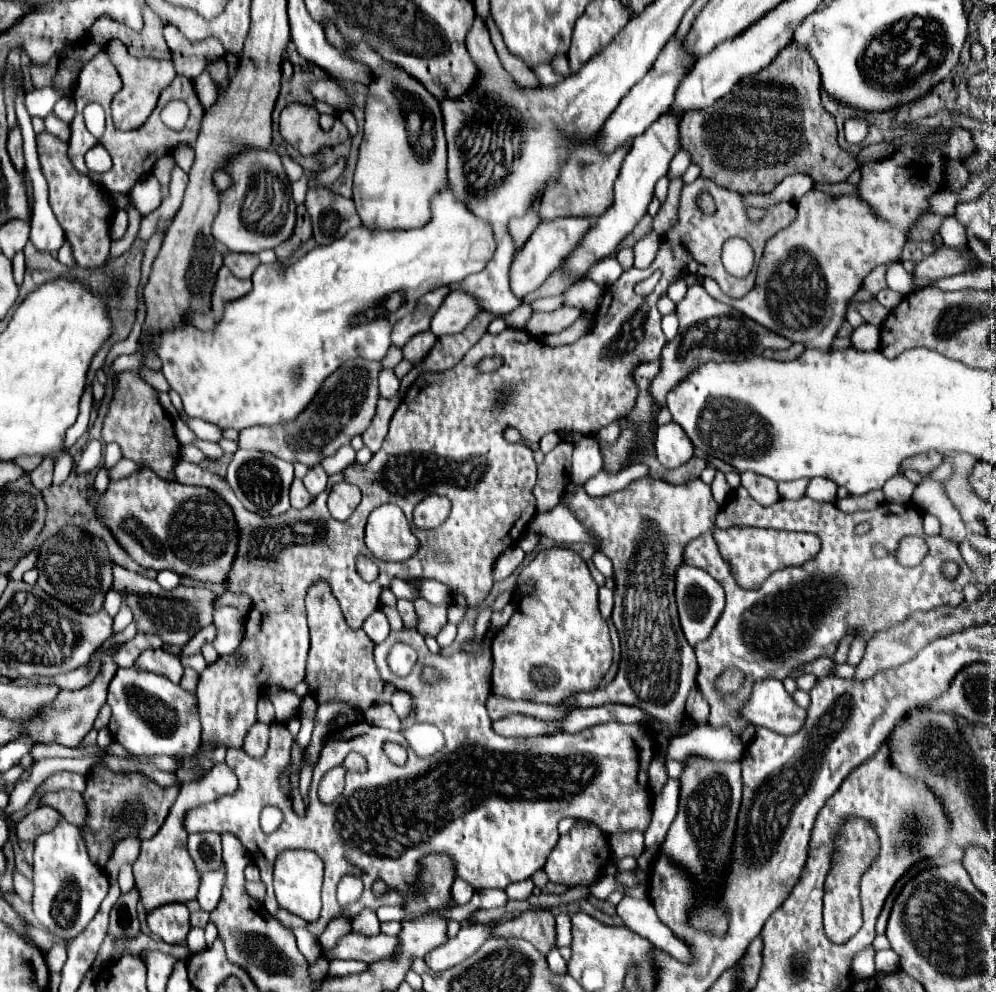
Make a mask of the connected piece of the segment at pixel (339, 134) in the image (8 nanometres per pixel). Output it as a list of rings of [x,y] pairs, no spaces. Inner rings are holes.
[[[293,102],[283,108],[279,118],[279,134],[303,156],[311,156],[325,146],[343,144],[349,138],[349,132],[341,122],[335,122],[331,130],[323,130],[317,122],[315,106],[303,102]]]

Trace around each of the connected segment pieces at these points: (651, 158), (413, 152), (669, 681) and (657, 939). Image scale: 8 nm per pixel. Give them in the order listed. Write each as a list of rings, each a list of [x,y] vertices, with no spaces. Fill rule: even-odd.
[[[663,114],[659,120],[655,120],[651,124],[651,128],[643,136],[637,136],[637,140],[633,140],[633,146],[631,146],[629,154],[625,156],[621,172],[615,180],[613,204],[597,218],[597,222],[591,228],[587,228],[581,242],[569,252],[569,256],[563,260],[561,268],[557,270],[557,272],[561,272],[567,286],[573,286],[573,284],[585,280],[589,268],[593,264],[609,258],[617,250],[621,240],[627,234],[631,234],[633,228],[643,220],[643,216],[647,214],[647,206],[653,200],[655,182],[659,178],[667,176],[669,162],[679,152],[679,120],[681,118],[677,118],[677,116]]]
[[[329,24],[325,28],[329,44],[365,62],[375,78],[369,84],[365,108],[365,134],[353,176],[353,202],[361,222],[369,230],[409,230],[431,220],[431,198],[447,186],[447,144],[439,102],[421,82],[405,70],[385,64],[367,44],[349,46]]]
[[[651,476],[633,480],[621,492],[601,498],[591,498],[569,480],[561,504],[577,514],[577,520],[601,540],[597,548],[613,562],[615,606],[611,618],[621,638],[621,664],[615,680],[605,688],[571,696],[571,708],[609,702],[631,704],[659,720],[661,736],[673,736],[673,728],[685,714],[685,702],[697,674],[693,646],[685,640],[679,624],[675,572],[683,564],[685,544],[715,526],[719,504],[713,500],[711,488],[699,478],[675,486]]]
[[[625,894],[623,900],[617,904],[617,914],[625,922],[625,926],[629,926],[633,932],[647,938],[657,948],[671,954],[675,960],[681,960],[683,964],[691,964],[693,958],[689,948],[679,938],[675,938],[673,932],[657,918],[655,908],[653,904],[649,904],[647,898],[637,900]]]

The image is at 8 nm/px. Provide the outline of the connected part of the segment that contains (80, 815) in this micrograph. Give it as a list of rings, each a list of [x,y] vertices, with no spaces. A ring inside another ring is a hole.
[[[69,793],[69,801],[50,801],[45,795],[40,805],[49,805],[60,812],[63,818],[78,827],[83,826],[87,817],[87,807],[80,793]]]

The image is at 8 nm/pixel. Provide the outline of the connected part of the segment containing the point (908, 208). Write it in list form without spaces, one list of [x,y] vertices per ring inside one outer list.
[[[901,148],[897,156],[891,156],[881,162],[867,162],[861,166],[861,182],[857,184],[861,198],[855,196],[839,196],[833,198],[819,190],[809,190],[797,202],[797,220],[777,232],[777,236],[769,238],[765,244],[765,252],[759,264],[755,288],[743,298],[735,300],[725,296],[719,284],[713,278],[705,278],[705,290],[719,302],[737,308],[747,318],[757,324],[769,328],[771,332],[785,336],[793,344],[799,342],[805,348],[817,348],[821,352],[829,352],[831,342],[839,328],[845,322],[849,300],[861,288],[863,278],[877,264],[897,262],[905,244],[905,232],[913,226],[913,222],[927,212],[927,198],[941,188],[945,188],[945,166],[947,158],[939,152],[927,150],[919,152],[919,148]]]

